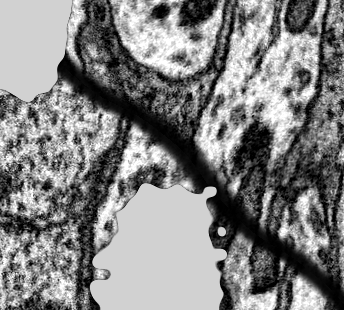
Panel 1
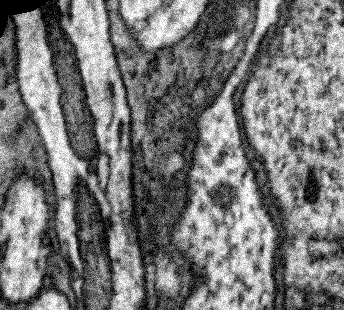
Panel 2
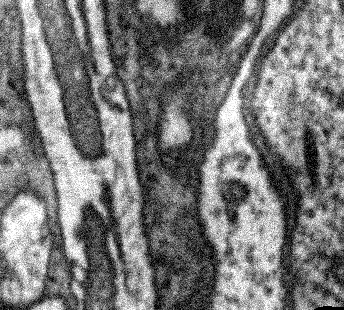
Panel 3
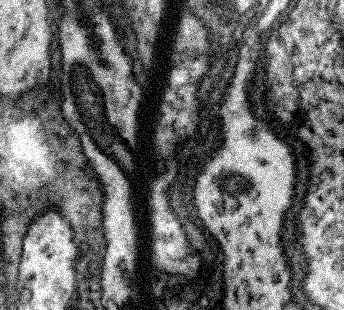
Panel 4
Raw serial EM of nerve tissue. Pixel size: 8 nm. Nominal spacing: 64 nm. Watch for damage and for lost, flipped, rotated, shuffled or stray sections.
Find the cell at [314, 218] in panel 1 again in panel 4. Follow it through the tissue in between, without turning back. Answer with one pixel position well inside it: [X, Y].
[49, 270]

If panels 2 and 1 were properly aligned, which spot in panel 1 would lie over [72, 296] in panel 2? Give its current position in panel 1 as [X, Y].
[286, 279]

